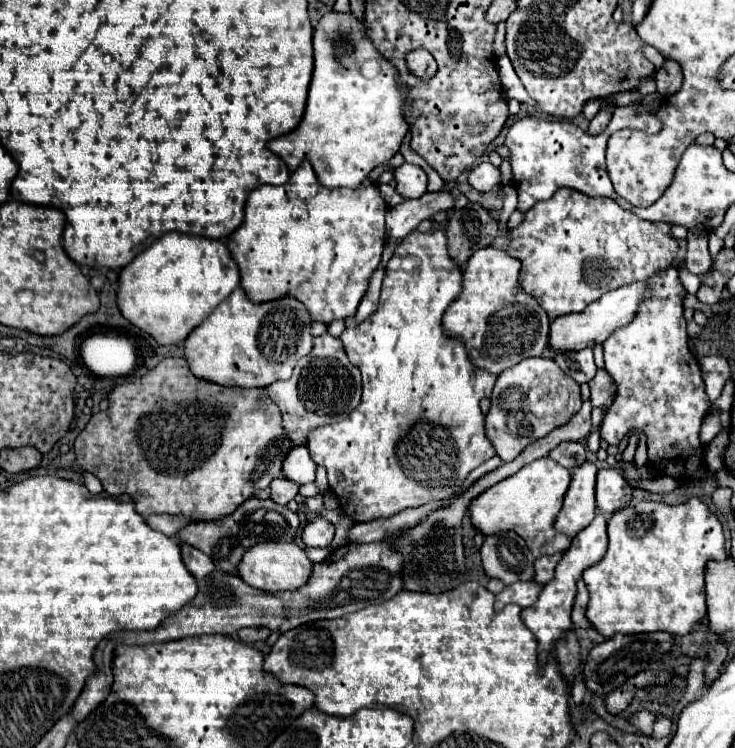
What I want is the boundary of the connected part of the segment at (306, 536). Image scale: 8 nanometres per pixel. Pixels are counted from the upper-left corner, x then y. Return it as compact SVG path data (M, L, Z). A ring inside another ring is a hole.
M315 516L301 532L301 540L309 548L325 548L335 536L335 526L323 516Z

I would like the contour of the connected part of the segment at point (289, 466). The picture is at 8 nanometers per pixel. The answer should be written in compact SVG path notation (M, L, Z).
M293 446L283 462L281 472L287 480L297 482L299 486L315 482L315 462L311 460L307 446Z

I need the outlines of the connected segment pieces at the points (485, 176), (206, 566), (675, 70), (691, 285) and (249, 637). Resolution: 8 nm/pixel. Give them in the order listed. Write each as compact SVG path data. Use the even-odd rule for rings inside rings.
M481 162L477 164L471 172L469 172L469 184L479 190L479 192L489 192L491 188L499 186L501 176L499 176L499 168L495 168L491 162Z
M181 546L181 558L183 558L183 564L185 568L189 568L189 572L199 580L203 578L205 574L211 574L213 572L213 560L203 554L201 550L197 548L191 548L191 546Z
M667 60L657 72L655 72L655 82L657 82L657 92L661 96L671 96L675 94L681 84L683 84L683 74L681 74L681 66L677 62Z
M679 262L679 264L677 264L677 270L679 270L679 278L681 278L681 284L685 286L685 290L687 290L689 294L695 294L695 292L699 290L699 284L701 284L701 280L699 280L695 274L687 272L687 268L685 268L685 262Z
M241 628L237 632L239 640L245 642L245 644L253 644L253 642L259 642L259 640L267 640L269 634L271 632L267 628Z

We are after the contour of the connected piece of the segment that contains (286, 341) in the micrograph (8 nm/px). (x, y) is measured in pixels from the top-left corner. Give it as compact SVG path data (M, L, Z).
M237 288L225 302L217 306L197 326L189 338L185 340L185 360L189 362L189 368L199 378L205 378L207 382L217 382L219 386L241 386L241 388L265 388L275 380L287 380L297 364L299 358L307 356L313 348L313 336L311 336L311 316L307 308L295 300L295 298L281 298L265 304L253 304L247 294Z

